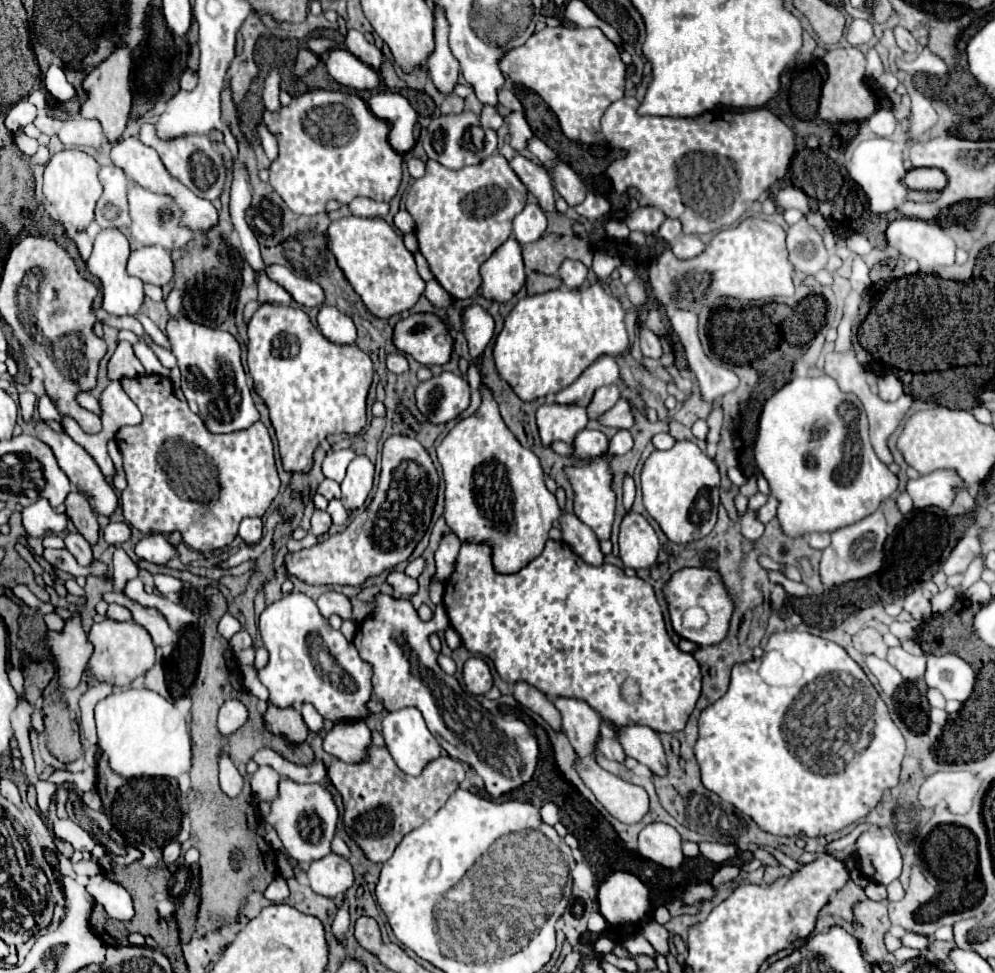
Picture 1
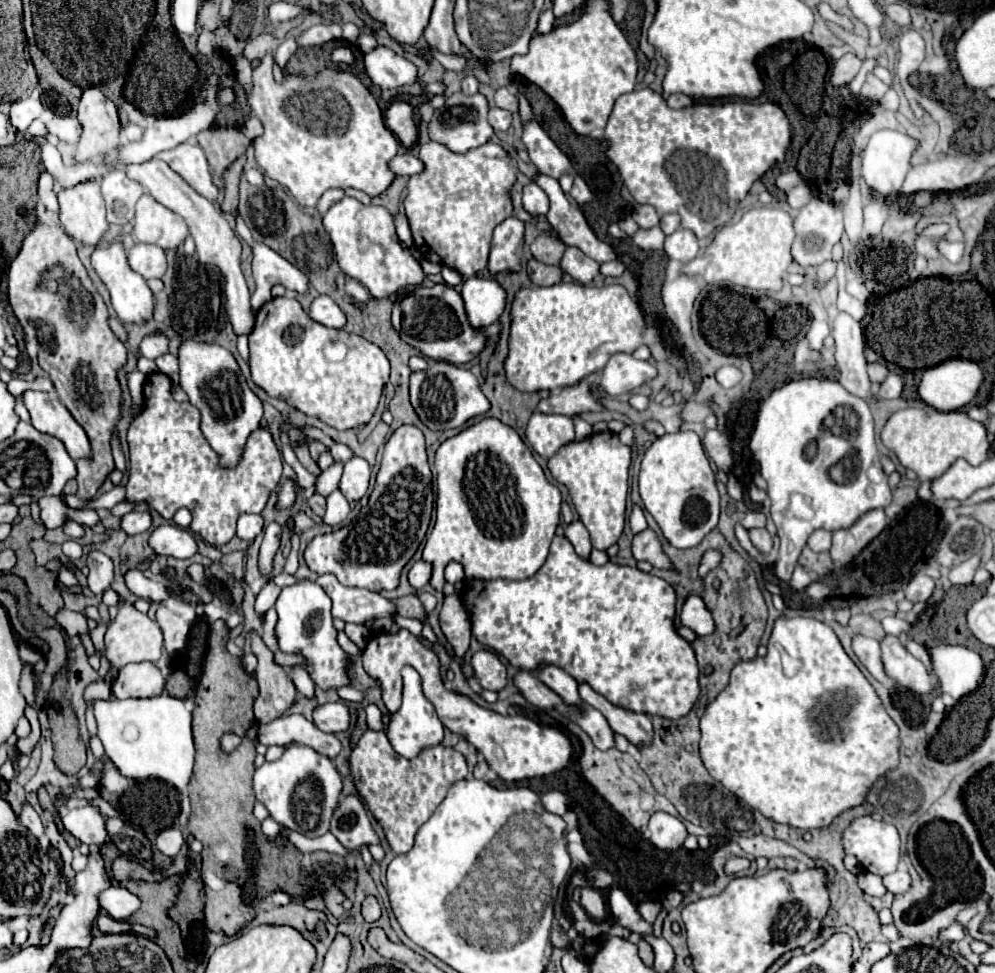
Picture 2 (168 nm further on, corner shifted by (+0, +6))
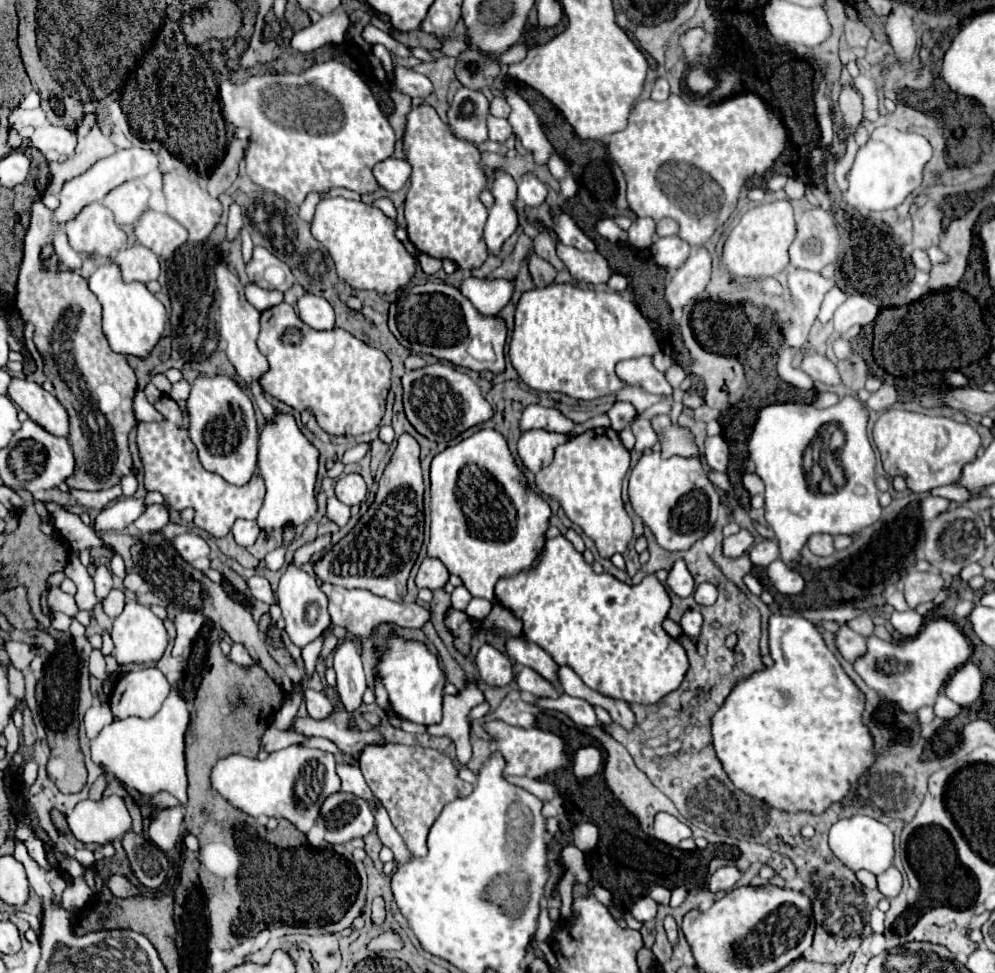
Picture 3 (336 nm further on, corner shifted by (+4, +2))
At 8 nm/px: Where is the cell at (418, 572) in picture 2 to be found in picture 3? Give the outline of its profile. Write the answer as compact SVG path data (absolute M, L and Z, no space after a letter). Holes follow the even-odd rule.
M425 558L417 572L417 586L419 588L443 588L449 580L449 572L443 570L443 562L439 558Z

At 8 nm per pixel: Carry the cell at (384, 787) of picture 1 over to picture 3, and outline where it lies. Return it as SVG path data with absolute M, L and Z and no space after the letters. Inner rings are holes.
M369 746L361 752L361 772L375 798L381 800L389 812L393 826L407 842L413 856L427 854L427 834L443 806L459 796L469 796L473 792L473 784L467 784L459 778L451 758L423 746Z

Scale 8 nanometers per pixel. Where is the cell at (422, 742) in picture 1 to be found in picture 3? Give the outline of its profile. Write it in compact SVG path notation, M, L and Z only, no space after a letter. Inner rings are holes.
M391 630L389 644L383 650L381 658L377 658L375 674L381 680L381 684L385 686L393 712L399 718L405 718L405 720L411 720L411 722L423 724L423 726L431 726L441 720L443 688L447 684L447 678L439 666L437 656L423 642L403 640L397 636L397 632Z

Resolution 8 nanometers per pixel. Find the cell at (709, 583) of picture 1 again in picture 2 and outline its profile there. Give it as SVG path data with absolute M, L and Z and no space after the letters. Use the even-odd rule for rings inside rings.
M689 594L681 608L681 624L691 628L697 636L707 636L715 630L715 620L703 598Z

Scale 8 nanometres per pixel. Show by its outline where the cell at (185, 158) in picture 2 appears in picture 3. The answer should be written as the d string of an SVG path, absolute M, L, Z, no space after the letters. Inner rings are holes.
M169 172L163 176L167 212L189 232L191 242L203 242L221 220L221 202L211 198L195 178Z

